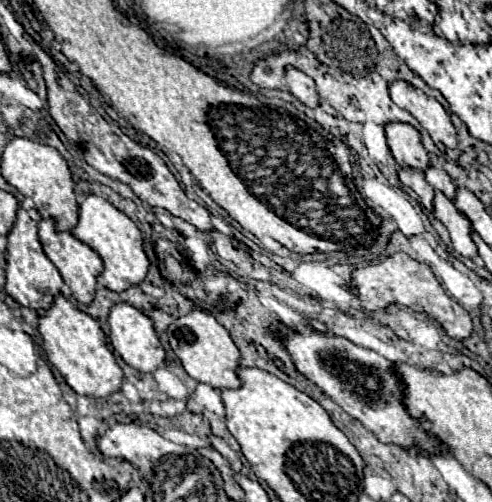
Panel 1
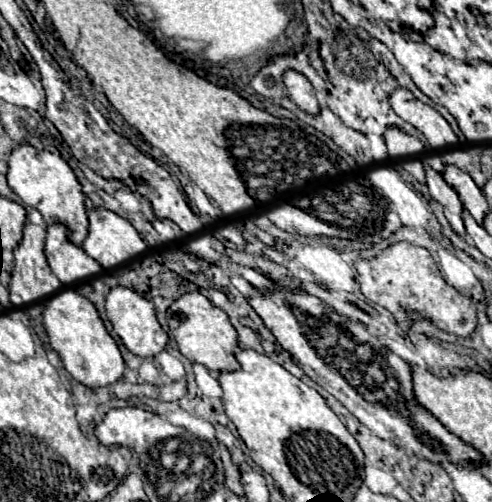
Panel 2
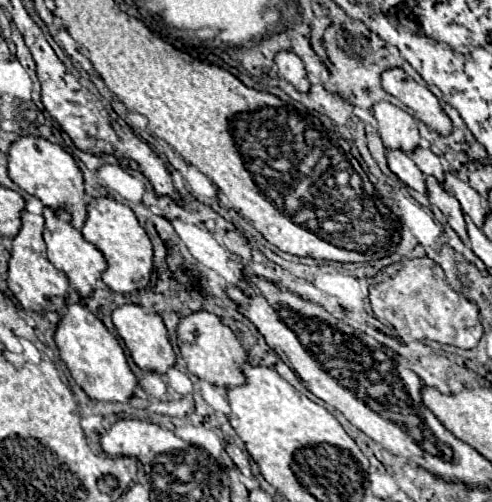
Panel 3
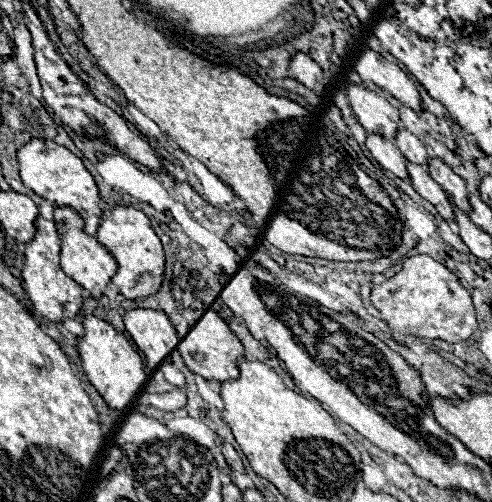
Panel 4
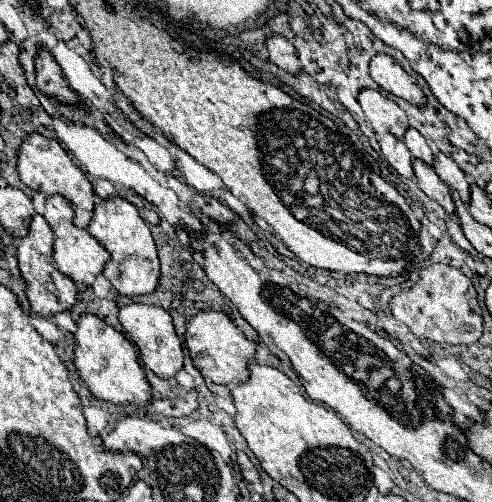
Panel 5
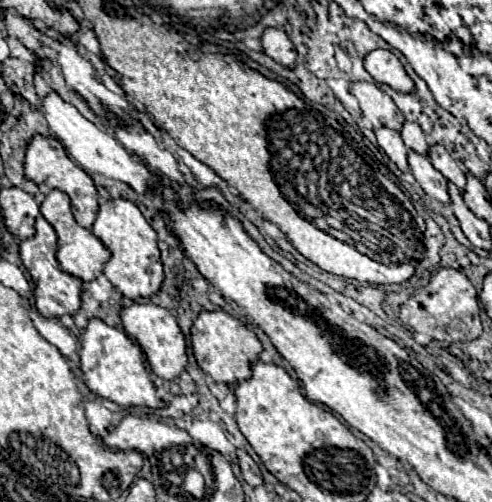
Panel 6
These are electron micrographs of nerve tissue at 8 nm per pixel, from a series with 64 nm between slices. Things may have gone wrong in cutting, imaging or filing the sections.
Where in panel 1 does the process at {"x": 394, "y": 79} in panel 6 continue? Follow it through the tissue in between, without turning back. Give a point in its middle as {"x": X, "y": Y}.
{"x": 430, "y": 113}

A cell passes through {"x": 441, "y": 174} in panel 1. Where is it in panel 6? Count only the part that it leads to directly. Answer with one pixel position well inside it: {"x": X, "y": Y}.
{"x": 412, "y": 133}

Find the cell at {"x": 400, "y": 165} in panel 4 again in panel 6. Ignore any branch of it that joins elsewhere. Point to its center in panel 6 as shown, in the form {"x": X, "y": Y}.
{"x": 390, "y": 141}

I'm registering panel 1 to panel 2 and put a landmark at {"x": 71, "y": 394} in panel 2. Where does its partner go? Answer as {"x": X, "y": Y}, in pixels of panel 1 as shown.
{"x": 75, "y": 405}

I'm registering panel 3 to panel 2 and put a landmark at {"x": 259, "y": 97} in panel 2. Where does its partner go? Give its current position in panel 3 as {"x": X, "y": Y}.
{"x": 255, "y": 83}

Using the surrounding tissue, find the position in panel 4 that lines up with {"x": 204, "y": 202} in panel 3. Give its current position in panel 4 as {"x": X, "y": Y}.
{"x": 219, "y": 210}

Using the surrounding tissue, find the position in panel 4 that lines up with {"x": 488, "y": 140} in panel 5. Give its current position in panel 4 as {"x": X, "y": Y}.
{"x": 478, "y": 134}

